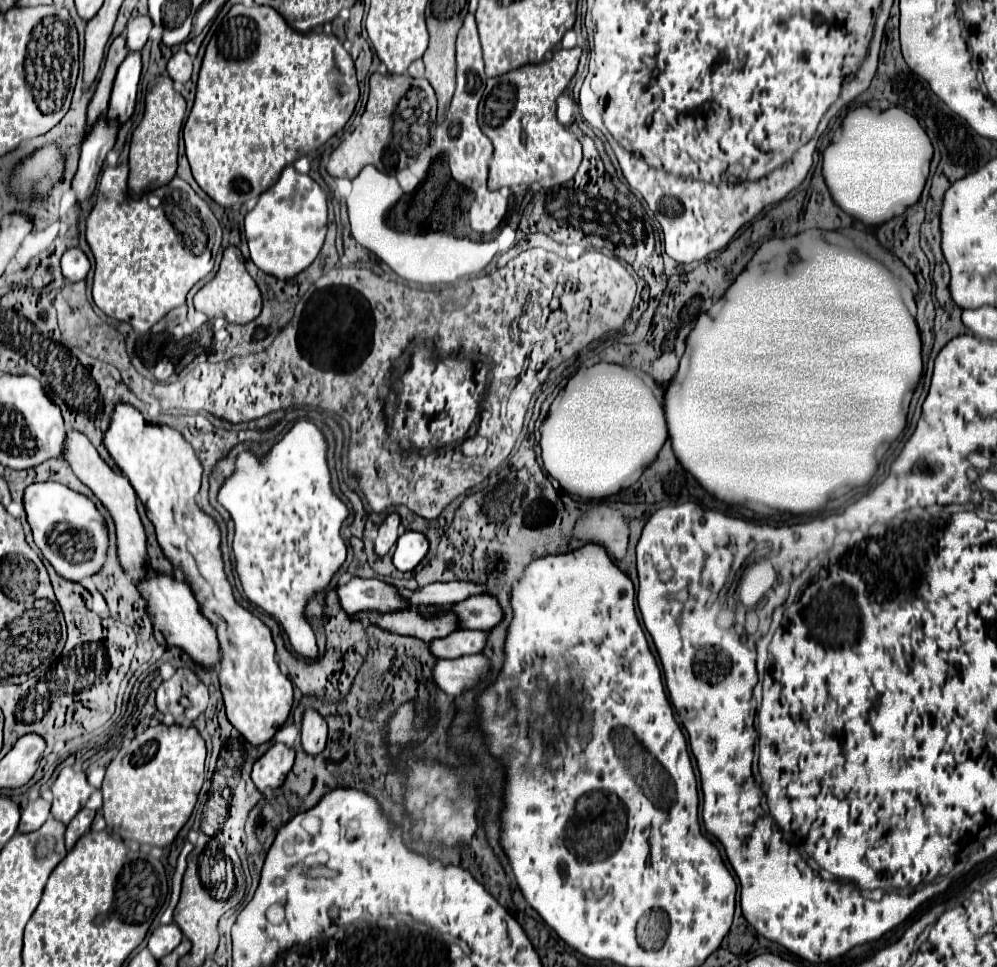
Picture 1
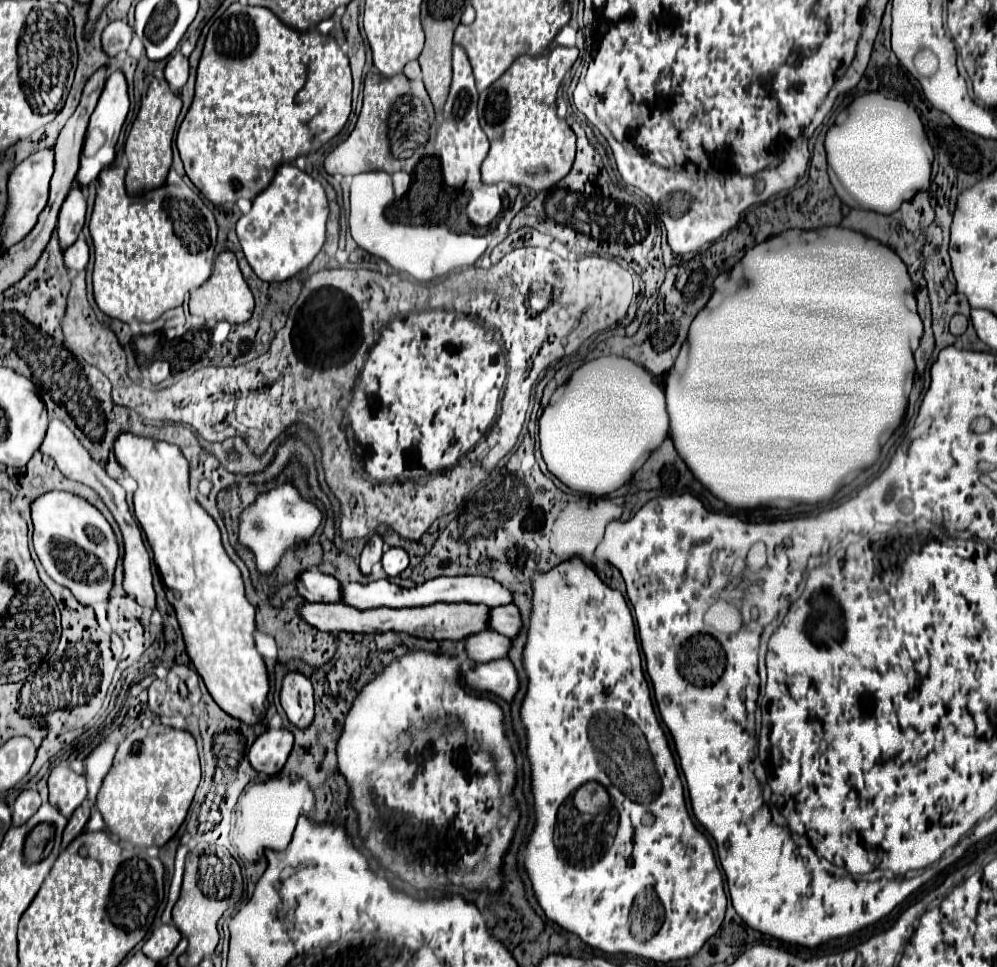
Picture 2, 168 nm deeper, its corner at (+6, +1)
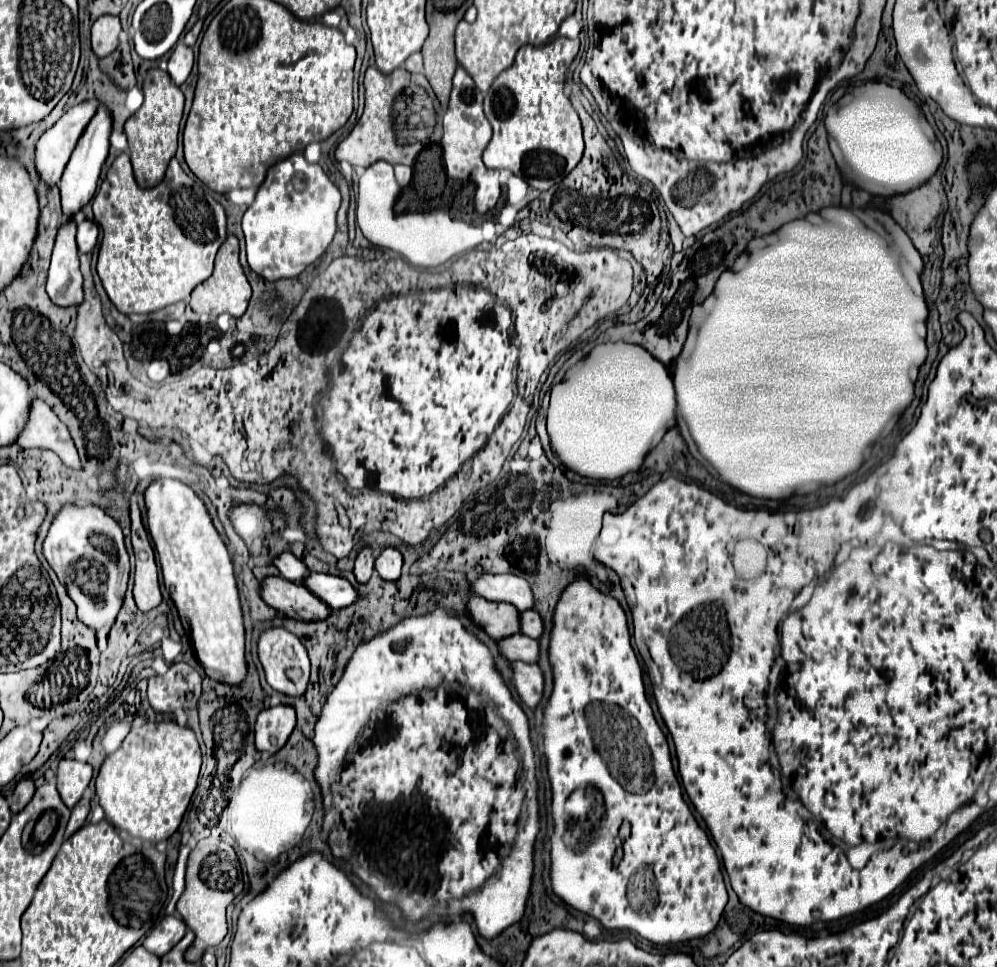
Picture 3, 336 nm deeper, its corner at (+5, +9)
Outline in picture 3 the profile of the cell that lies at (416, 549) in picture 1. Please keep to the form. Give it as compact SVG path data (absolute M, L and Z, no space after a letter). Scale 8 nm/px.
M383 549L381 555L375 559L375 569L377 573L387 579L387 581L395 581L401 575L401 567L403 567L403 557L399 553L399 549Z

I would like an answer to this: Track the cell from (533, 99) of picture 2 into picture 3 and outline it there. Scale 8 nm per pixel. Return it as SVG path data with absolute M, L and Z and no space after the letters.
M561 35L541 47L523 45L513 65L493 81L491 109L487 109L485 95L485 115L493 127L493 139L483 153L487 169L507 169L525 179L533 189L547 191L551 185L561 183L581 161L581 121L563 93L565 71L573 63L577 51L579 39Z

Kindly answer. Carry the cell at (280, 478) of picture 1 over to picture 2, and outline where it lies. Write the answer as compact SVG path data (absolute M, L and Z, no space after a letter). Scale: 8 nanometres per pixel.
M284 483L262 497L256 499L240 517L240 543L246 545L256 555L256 567L262 575L268 575L280 563L280 557L286 549L298 549L300 541L306 541L314 535L322 523L322 511L314 503L302 499L292 483Z

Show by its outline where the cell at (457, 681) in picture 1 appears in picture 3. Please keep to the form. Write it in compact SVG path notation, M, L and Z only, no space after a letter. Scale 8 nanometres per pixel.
M515 661L511 663L511 679L513 687L519 693L521 701L531 709L541 701L543 695L543 673L537 665Z

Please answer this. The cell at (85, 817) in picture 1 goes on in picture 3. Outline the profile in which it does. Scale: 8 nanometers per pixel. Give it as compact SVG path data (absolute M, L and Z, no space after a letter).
M83 797L83 799L73 807L73 811L71 811L71 819L69 819L69 825L67 825L67 829L65 829L65 837L71 837L71 835L85 823L87 815L89 815L89 799Z

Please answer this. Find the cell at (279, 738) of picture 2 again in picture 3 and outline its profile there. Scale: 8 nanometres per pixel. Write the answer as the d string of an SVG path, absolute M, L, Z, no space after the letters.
M271 707L259 713L255 723L255 747L257 751L265 751L275 755L289 739L295 729L295 711L293 707Z

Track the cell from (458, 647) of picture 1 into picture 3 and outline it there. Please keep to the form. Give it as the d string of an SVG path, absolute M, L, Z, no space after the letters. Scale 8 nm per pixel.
M513 633L509 637L503 637L503 641L497 641L499 653L507 659L507 661L527 661L527 663L535 663L537 655L539 655L539 645L535 639L523 635L523 633Z

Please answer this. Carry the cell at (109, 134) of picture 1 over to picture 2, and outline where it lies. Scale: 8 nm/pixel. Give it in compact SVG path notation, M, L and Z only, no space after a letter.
M72 187L72 191L68 193L62 209L60 209L60 217L58 217L58 241L62 245L62 251L66 251L78 237L78 233L84 227L84 215L86 215L86 199L80 187Z

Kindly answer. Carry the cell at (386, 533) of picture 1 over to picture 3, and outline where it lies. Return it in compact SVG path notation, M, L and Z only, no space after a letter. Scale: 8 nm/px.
M363 547L361 553L359 553L357 559L355 559L355 569L353 569L353 573L355 573L355 577L357 577L359 583L367 583L367 581L369 581L371 573L373 573L373 569L375 569L373 563L375 563L373 547Z

